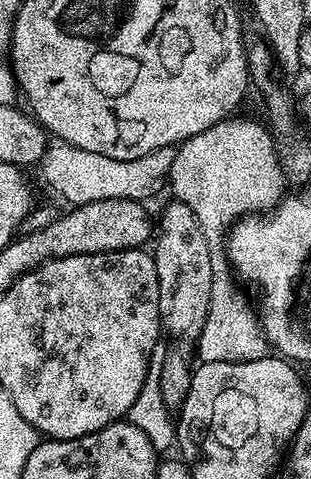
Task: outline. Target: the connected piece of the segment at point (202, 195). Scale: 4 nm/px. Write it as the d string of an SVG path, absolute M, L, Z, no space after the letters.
M230 117L217 122L211 129L197 133L177 147L176 157L171 165L168 184L174 200L183 203L191 209L199 227L203 230L203 237L207 240L211 252L211 301L208 305L207 321L204 322L200 337L195 344L201 363L211 361L227 361L228 363L242 363L243 361L264 358L269 346L264 335L261 334L261 325L257 320L254 306L237 292L238 282L234 277L232 266L228 259L227 238L228 231L239 218L248 214L262 214L274 210L285 195L284 164L279 149L275 147L273 133L262 123L251 119L237 119Z

